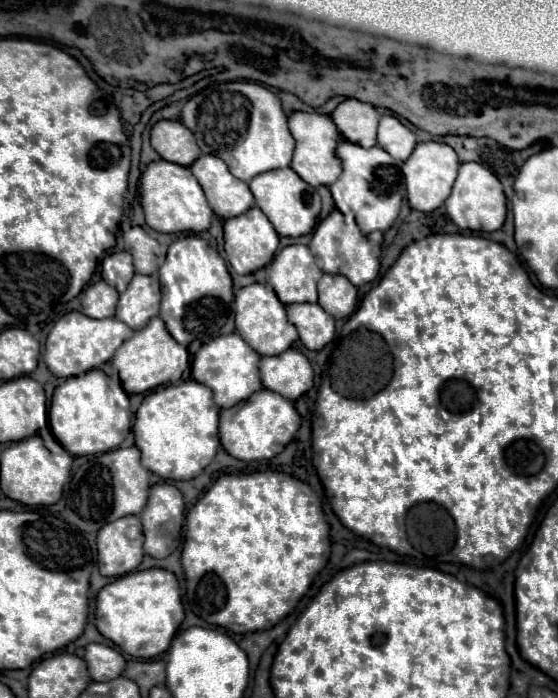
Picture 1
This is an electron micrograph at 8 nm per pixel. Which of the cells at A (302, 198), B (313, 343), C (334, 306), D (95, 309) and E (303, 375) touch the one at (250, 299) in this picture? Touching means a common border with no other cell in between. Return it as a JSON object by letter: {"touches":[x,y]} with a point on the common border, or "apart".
{"A":"apart","B":{"touches":[291,322]},"C":"apart","D":"apart","E":{"touches":[278,354]}}

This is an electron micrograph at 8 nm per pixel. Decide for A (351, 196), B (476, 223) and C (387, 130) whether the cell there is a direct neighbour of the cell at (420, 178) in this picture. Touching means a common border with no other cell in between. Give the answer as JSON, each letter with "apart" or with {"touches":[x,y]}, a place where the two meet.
{"A":{"touches":[403,179]},"B":{"touches":[452,184]},"C":{"touches":[411,154]}}

